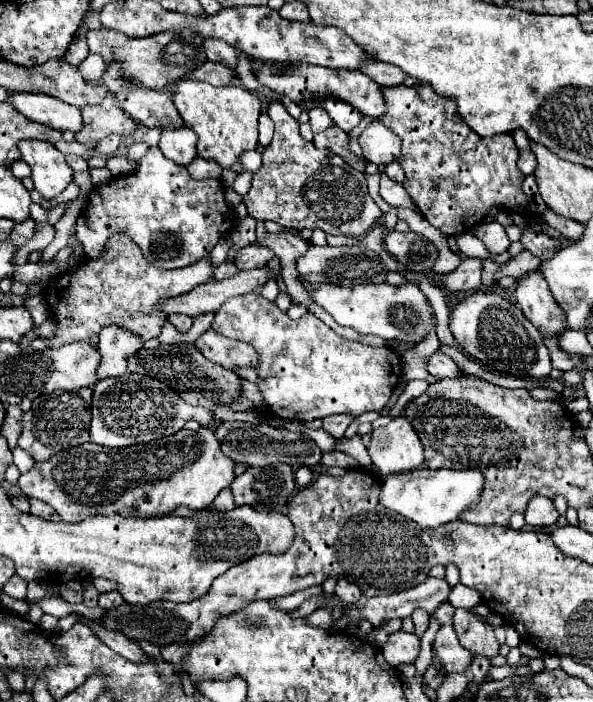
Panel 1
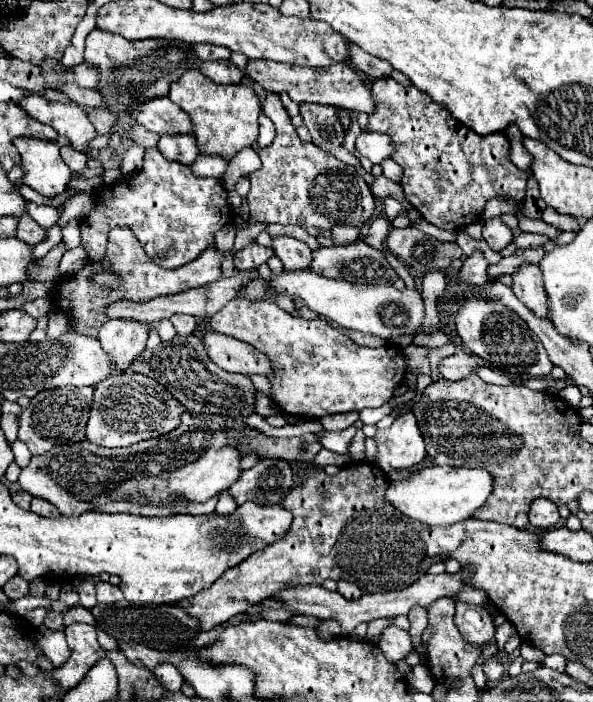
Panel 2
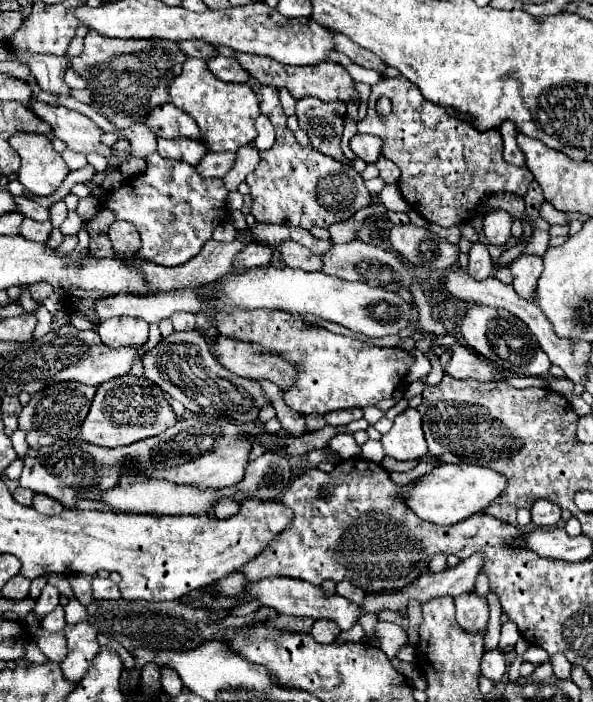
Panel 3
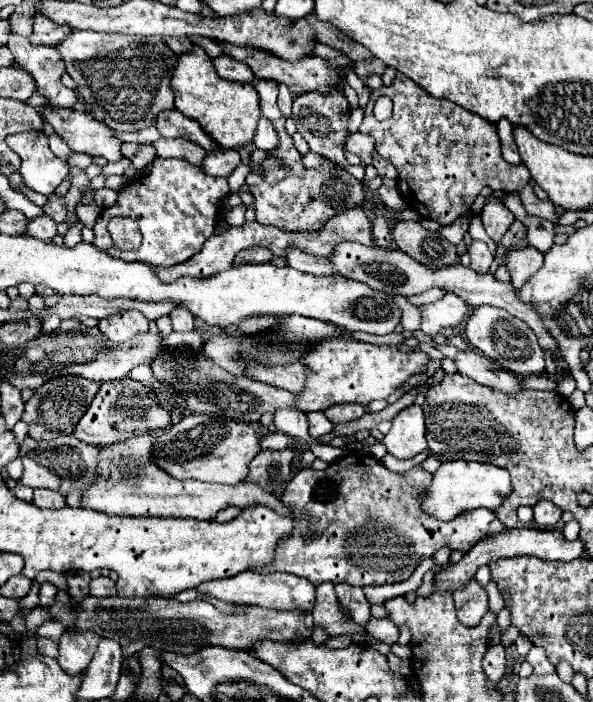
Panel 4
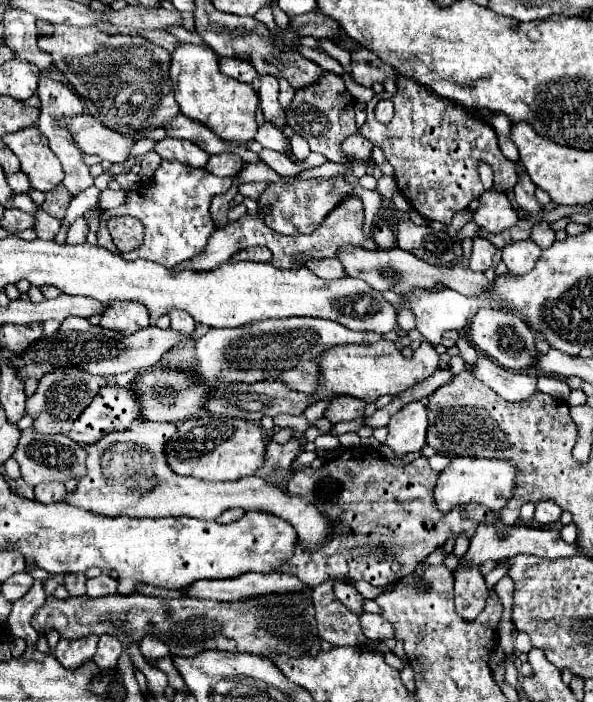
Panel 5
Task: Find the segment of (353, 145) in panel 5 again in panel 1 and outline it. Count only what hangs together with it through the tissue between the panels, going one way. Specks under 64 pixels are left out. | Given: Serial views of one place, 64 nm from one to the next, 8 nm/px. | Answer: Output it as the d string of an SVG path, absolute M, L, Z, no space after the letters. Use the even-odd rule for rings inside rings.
M374 120L358 138L364 158L374 164L388 164L400 158L400 138L384 124Z

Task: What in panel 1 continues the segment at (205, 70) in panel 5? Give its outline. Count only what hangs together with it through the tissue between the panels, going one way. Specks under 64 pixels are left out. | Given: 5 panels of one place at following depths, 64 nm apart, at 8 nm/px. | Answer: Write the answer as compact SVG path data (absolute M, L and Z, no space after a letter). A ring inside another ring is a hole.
M178 80L174 84L172 102L176 104L186 126L198 134L196 150L200 158L216 160L222 168L238 172L238 156L244 150L254 150L258 146L258 116L262 112L262 102L254 92L242 86L216 88L200 80Z

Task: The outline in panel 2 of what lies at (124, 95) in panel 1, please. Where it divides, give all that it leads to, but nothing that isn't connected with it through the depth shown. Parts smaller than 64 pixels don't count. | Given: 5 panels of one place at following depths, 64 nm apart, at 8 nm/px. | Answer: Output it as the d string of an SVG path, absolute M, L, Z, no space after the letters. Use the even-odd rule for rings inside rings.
M168 96L154 98L150 102L140 104L136 110L132 110L132 116L146 130L156 132L160 136L192 132L192 122L188 122L188 114L178 110L178 106L174 102L170 102Z

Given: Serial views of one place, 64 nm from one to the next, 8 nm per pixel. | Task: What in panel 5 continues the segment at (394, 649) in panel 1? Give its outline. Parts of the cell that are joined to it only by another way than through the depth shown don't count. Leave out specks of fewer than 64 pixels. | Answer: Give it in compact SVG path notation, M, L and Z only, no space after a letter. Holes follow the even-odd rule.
M360 614L360 626L366 638L370 640L384 640L394 636L394 628L390 622L386 622L380 614Z

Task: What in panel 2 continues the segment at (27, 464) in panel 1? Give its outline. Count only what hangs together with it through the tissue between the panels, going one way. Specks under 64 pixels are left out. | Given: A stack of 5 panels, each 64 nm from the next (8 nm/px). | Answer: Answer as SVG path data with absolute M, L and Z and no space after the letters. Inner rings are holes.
M16 440L16 442L12 442L12 450L14 450L14 456L16 456L16 464L18 466L26 466L28 462L30 462L30 450L28 450L28 446L24 446L24 442L20 442L20 440Z

